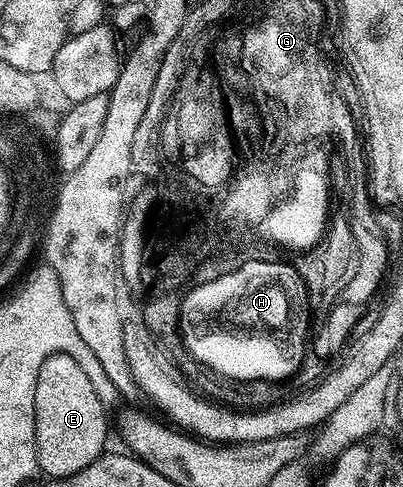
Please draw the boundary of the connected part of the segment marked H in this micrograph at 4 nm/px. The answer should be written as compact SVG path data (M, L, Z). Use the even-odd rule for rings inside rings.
M254 260L251 263L245 263L238 270L230 269L228 272L222 272L218 279L211 283L194 285L193 291L189 295L181 298L181 340L185 344L186 350L197 359L202 367L208 368L214 374L222 379L233 378L236 382L250 382L251 380L267 379L268 382L286 380L301 366L301 361L307 356L307 343L311 338L311 327L309 328L309 318L311 311L309 306L308 290L305 287L303 279L293 264L285 262L260 262Z

